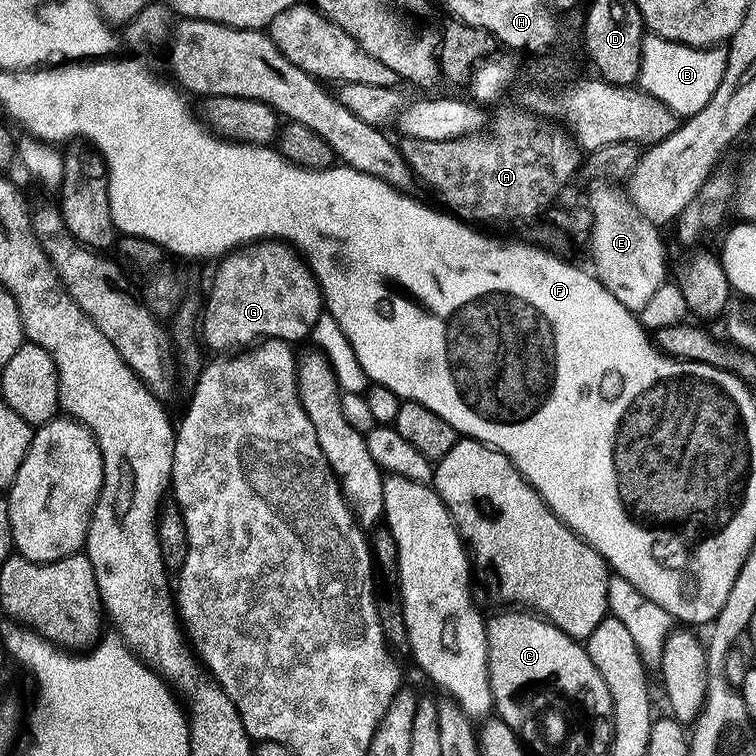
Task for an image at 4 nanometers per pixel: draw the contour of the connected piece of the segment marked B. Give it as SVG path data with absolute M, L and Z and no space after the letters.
M648 34L640 51L640 80L652 80L650 95L665 104L671 112L691 114L700 112L702 106L710 102L710 94L714 94L714 90L718 90L718 82L722 82L727 61L727 47L692 48L689 44Z

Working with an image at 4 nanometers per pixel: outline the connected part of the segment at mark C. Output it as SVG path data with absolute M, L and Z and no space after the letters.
M500 610L497 616L488 616L486 620L486 627L488 630L488 682L489 686L492 688L492 703L494 705L494 712L497 717L504 718L509 715L508 706L509 700L507 695L511 695L514 690L520 689L520 682L527 682L528 678L537 679L550 679L550 676L554 676L556 681L556 676L560 672L560 676L564 676L561 680L562 684L567 688L573 688L574 686L583 686L583 684L594 684L601 683L603 678L598 674L598 670L594 666L594 662L590 662L590 654L588 653L587 647L579 640L571 640L569 636L566 635L562 630L558 630L558 626L554 626L549 622L549 620L544 619L543 616L531 611L531 610Z

